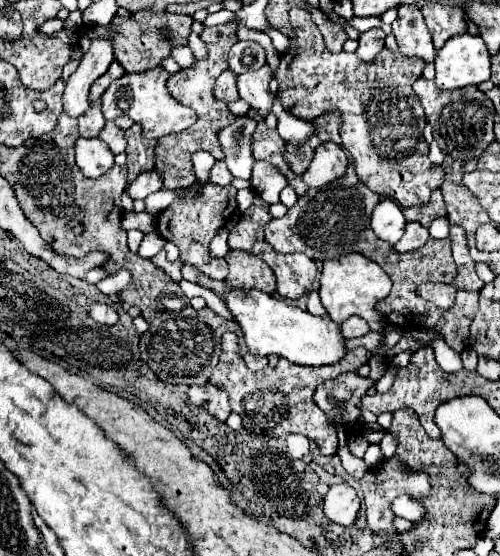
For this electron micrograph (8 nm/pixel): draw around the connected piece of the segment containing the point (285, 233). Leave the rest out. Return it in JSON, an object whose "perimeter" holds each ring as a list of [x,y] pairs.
{"perimeter":[[[350,166],[346,170],[346,174],[340,176],[338,180],[334,180],[332,184],[318,188],[318,190],[308,190],[308,194],[298,198],[296,206],[292,206],[282,218],[270,220],[264,228],[264,234],[266,234],[268,244],[280,254],[302,252],[302,254],[310,256],[312,260],[320,260],[320,262],[342,256],[342,254],[350,254],[350,252],[364,254],[366,258],[380,264],[394,282],[390,296],[376,304],[378,312],[384,316],[384,320],[402,330],[436,328],[440,332],[440,336],[444,336],[444,340],[450,348],[454,348],[456,352],[462,352],[468,346],[470,322],[478,308],[478,292],[458,290],[458,294],[460,294],[458,312],[456,312],[456,306],[450,310],[442,310],[442,308],[422,300],[416,294],[416,286],[422,282],[444,282],[444,284],[454,282],[458,272],[456,272],[456,264],[452,258],[450,240],[448,238],[444,238],[444,240],[430,238],[420,250],[414,250],[408,254],[396,252],[390,244],[378,240],[370,228],[370,216],[378,202],[380,202],[380,196],[374,194],[364,182],[360,182],[354,172],[354,166]]]}

